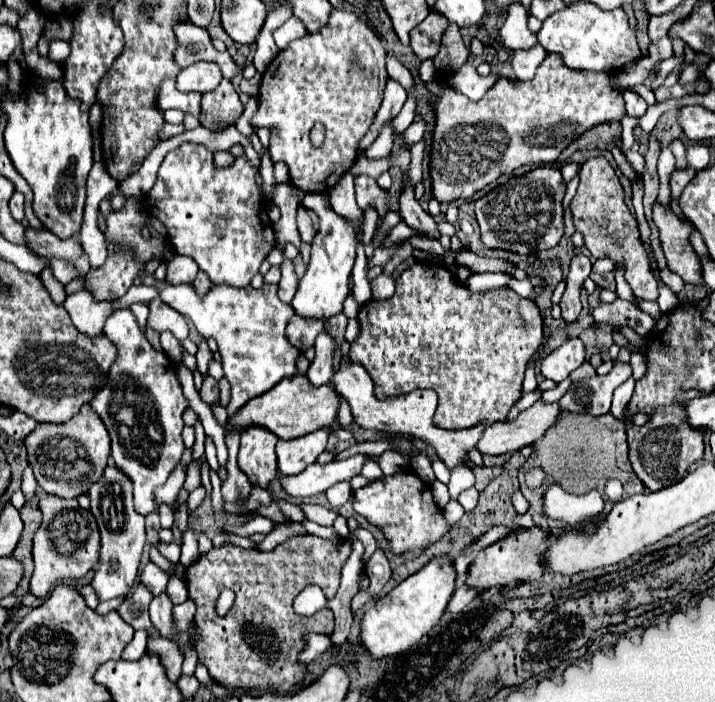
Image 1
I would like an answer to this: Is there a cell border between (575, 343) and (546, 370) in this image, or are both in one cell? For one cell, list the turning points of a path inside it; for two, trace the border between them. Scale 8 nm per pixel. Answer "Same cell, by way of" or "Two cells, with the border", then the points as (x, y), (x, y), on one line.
Same cell, by way of (568, 345)

